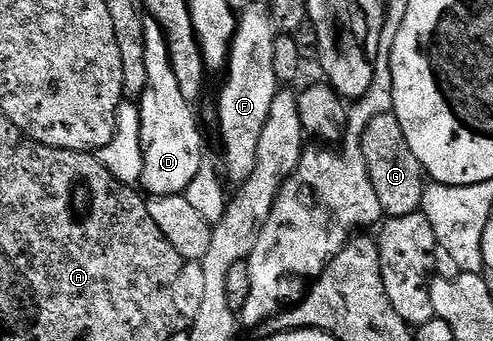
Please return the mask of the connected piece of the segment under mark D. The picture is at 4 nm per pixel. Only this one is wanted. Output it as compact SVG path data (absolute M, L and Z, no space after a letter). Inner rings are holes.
M149 16L143 19L143 43L145 44L145 88L143 95L137 100L144 160L140 183L148 195L156 198L174 194L186 195L189 184L193 184L193 176L197 176L197 172L205 164L203 130L199 127L198 116L195 115L196 107L189 100L185 100L185 96L181 96L181 88L177 85L177 75L174 74L173 64L169 60L169 48L165 36L159 25Z

